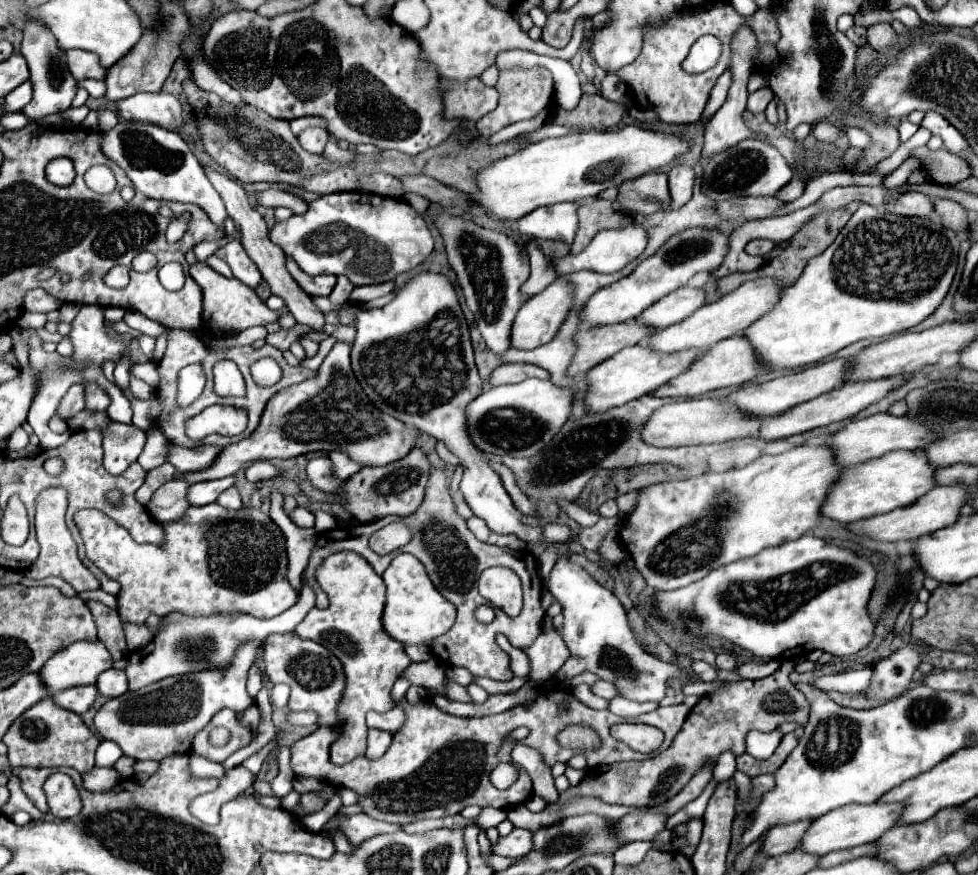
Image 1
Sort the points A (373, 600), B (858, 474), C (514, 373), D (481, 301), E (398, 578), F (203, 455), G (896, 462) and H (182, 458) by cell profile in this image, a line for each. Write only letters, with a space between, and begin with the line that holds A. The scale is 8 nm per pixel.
A
B G
C
D
E
F H

